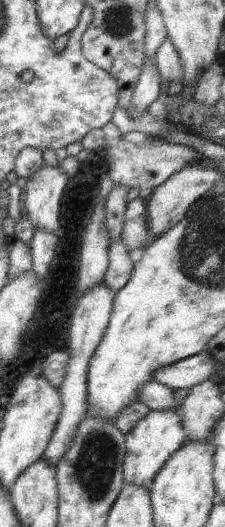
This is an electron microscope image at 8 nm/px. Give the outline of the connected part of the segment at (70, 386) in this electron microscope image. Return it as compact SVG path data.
M100 282L98 286L94 286L86 294L79 295L80 300L78 300L73 311L68 331L67 348L65 349L69 352L68 356L70 358L68 358L66 368L64 368L64 380L62 380L60 386L57 386L58 392L60 392L60 400L62 400L62 412L60 412L60 418L58 418L58 424L54 428L54 434L52 434L52 438L42 456L44 460L48 460L54 467L56 462L68 450L68 444L70 444L72 436L76 434L76 428L78 428L80 420L84 418L84 414L89 410L87 405L88 365L108 326L115 296L116 292L114 290L110 290L104 282Z

